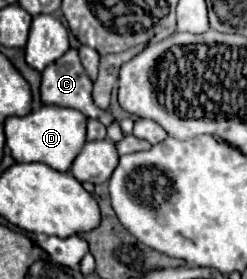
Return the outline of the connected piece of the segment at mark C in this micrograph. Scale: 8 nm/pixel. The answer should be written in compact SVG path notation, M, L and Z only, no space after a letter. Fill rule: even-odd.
M70 48L60 60L42 72L40 98L46 104L68 106L80 110L86 118L96 118L110 124L112 114L98 108L92 100L92 80L84 72L76 48Z

